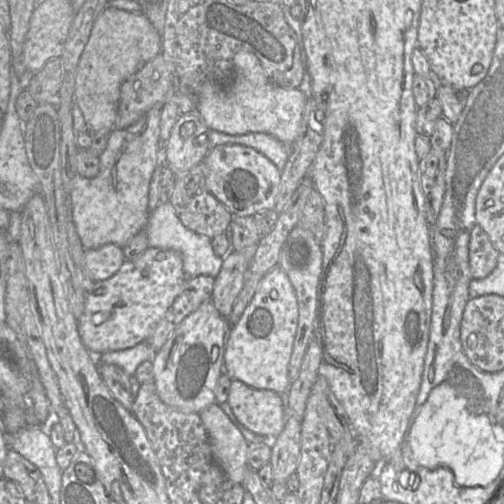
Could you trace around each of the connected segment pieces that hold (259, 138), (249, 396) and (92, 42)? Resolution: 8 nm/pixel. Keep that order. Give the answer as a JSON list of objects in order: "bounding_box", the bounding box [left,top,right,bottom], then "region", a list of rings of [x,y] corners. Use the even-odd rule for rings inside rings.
[{"bounding_box":[210,130,290,171],"region":[[[210,130],[210,149],[223,144],[237,144],[251,147],[266,156],[280,171],[286,165],[290,154],[290,146],[267,133],[253,132],[241,135],[229,135]]]},{"bounding_box":[227,380,286,440],"region":[[[232,380],[227,403],[245,428],[269,440],[275,440],[284,429],[286,421],[284,405],[281,395],[274,391],[255,389],[239,380]]]},{"bounding_box":[74,6,162,133],"region":[[[107,6],[93,24],[76,70],[74,100],[85,123],[95,132],[110,133],[114,129],[122,83],[161,51],[162,36],[143,12]]]}]

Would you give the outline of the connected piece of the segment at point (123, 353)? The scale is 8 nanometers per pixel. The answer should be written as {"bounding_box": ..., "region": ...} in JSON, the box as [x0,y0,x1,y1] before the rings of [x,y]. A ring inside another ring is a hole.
{"bounding_box":[95,342,156,378],"region":[[[141,342],[131,348],[106,352],[95,357],[99,364],[116,365],[133,378],[137,367],[144,361],[153,361],[156,354],[147,342]]]}

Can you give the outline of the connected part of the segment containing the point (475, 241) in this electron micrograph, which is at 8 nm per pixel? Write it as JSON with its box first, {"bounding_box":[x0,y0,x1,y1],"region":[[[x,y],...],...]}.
{"bounding_box":[468,223,499,279],"region":[[[478,223],[470,233],[468,244],[469,267],[472,278],[482,279],[496,267],[499,251]]]}

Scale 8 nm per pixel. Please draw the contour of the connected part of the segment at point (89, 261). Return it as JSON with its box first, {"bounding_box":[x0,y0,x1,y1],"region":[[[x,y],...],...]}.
{"bounding_box":[84,243,125,282],"region":[[[109,243],[84,251],[84,271],[94,282],[112,277],[125,261],[122,248]]]}

